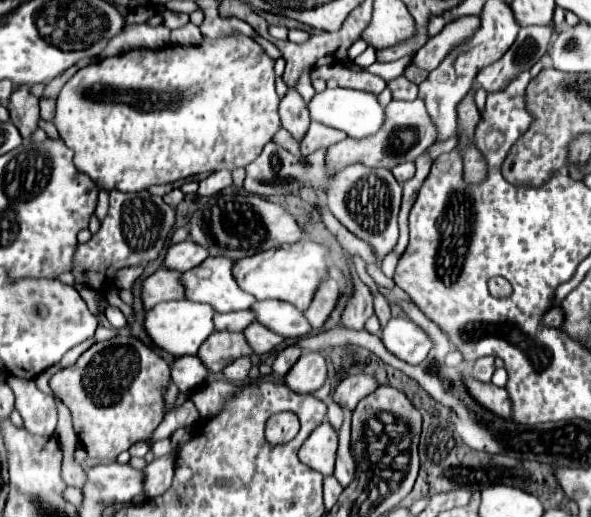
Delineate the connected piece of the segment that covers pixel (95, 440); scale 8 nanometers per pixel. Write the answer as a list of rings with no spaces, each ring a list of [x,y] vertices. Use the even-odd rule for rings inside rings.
[[[117,335],[89,347],[73,367],[49,379],[53,393],[69,407],[79,443],[89,457],[115,461],[135,441],[147,441],[163,419],[163,389],[169,383],[169,363],[137,337]]]

